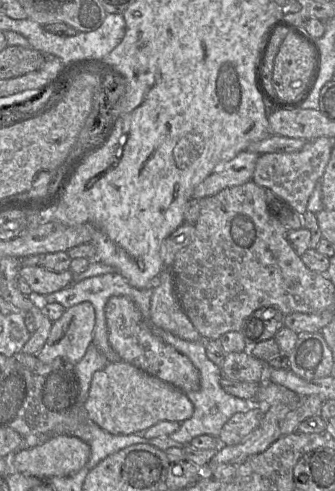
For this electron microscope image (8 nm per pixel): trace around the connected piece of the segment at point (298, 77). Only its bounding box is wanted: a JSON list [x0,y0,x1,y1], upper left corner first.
[271,33,317,101]

